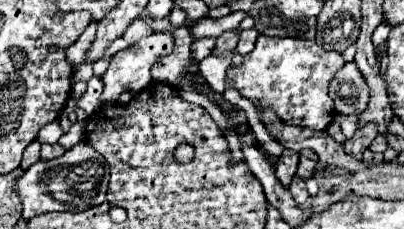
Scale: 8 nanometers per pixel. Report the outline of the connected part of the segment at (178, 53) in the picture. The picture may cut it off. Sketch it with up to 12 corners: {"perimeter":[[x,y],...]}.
{"perimeter":[[188,26],[174,28],[174,50],[152,64],[152,78],[188,90]]}

